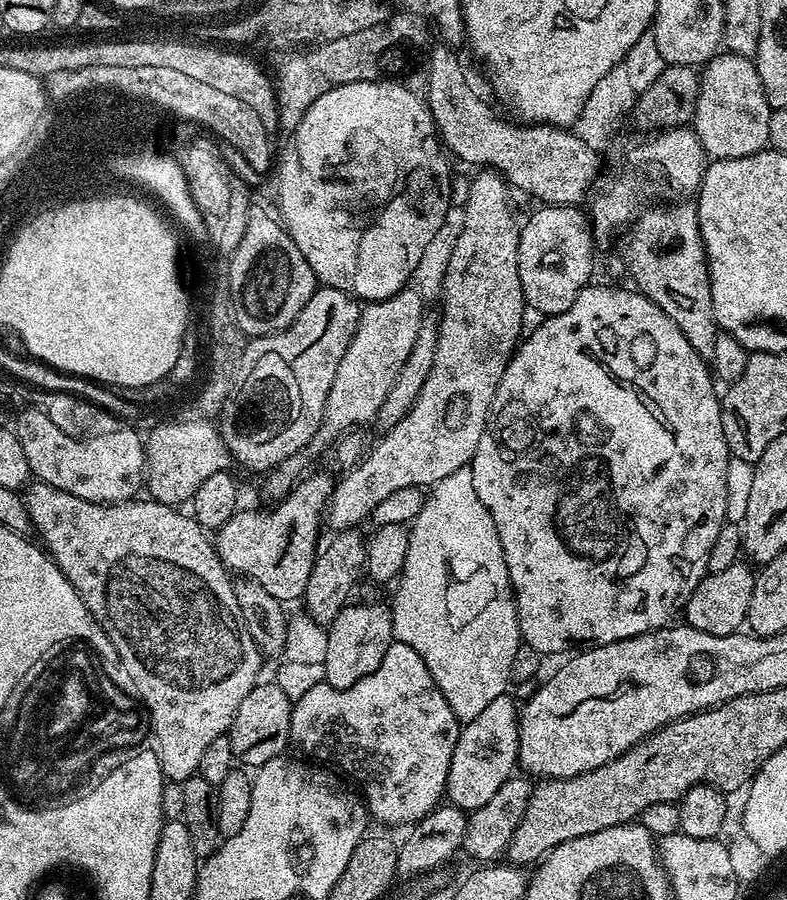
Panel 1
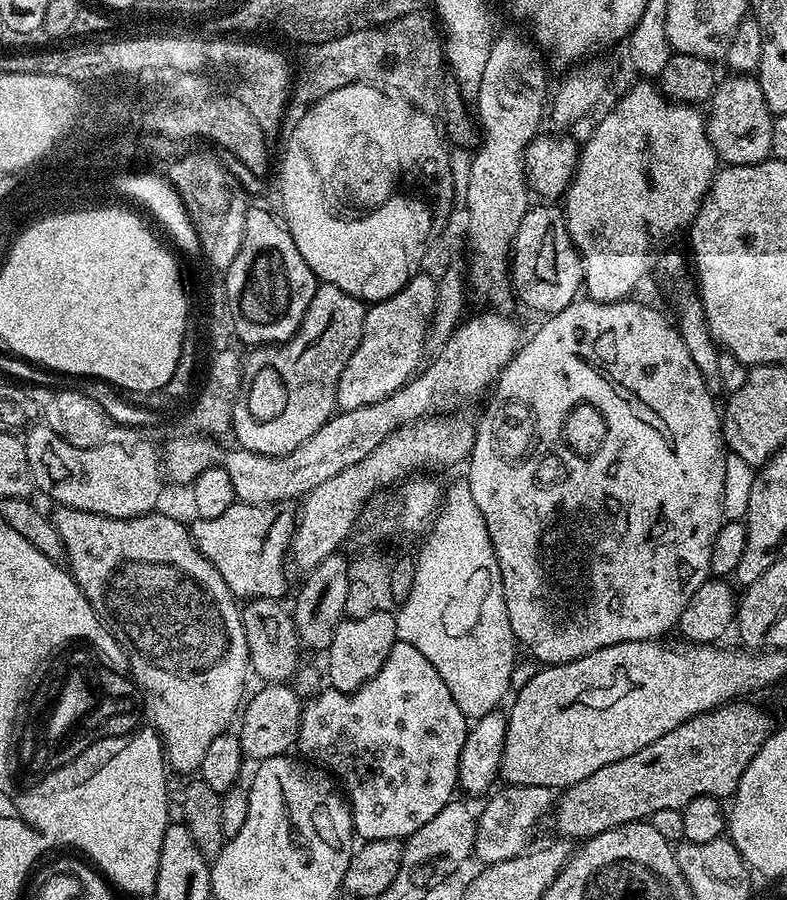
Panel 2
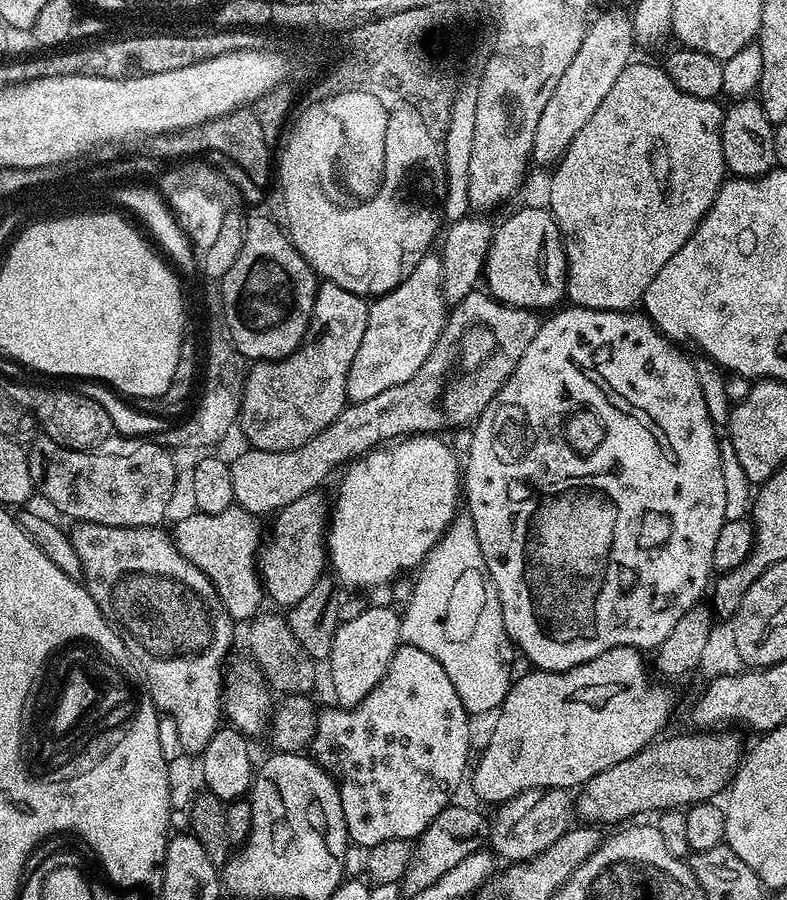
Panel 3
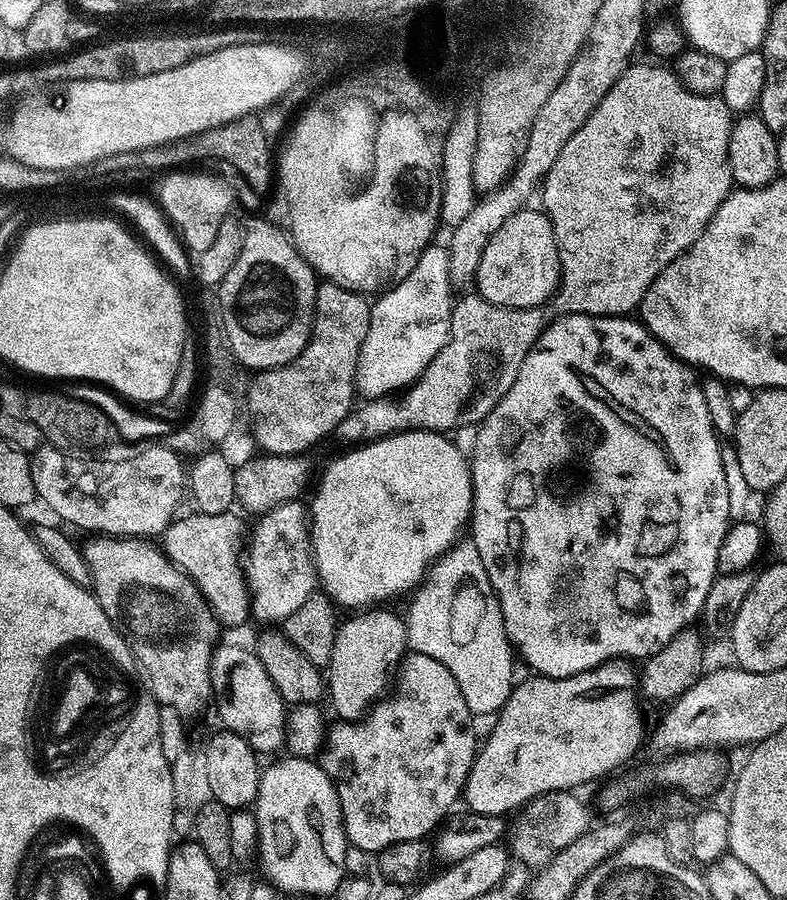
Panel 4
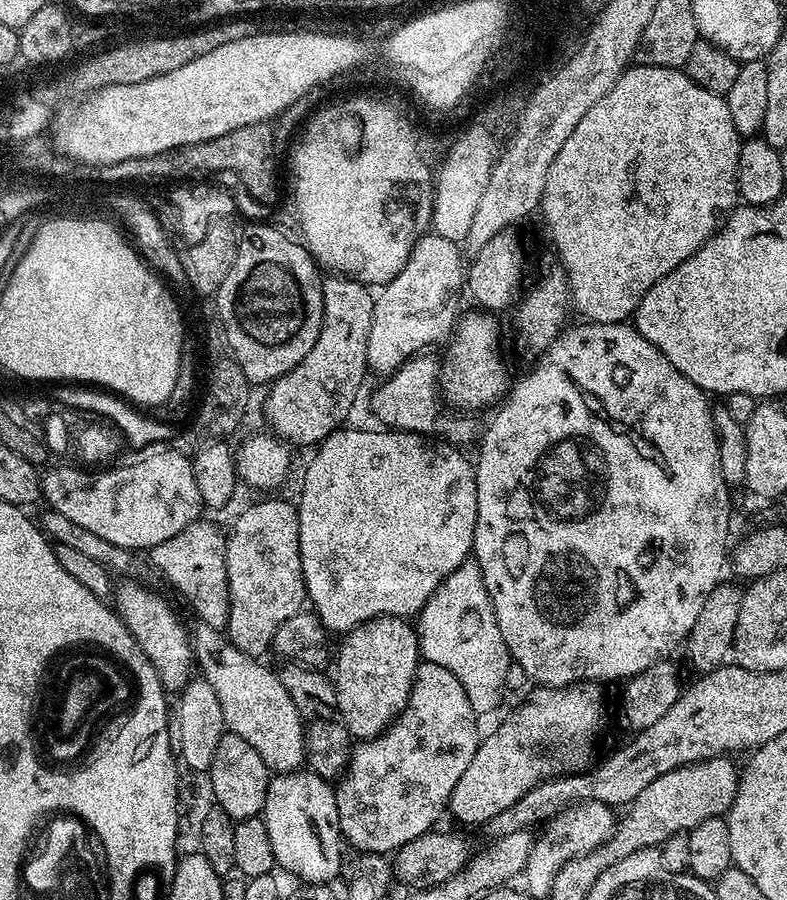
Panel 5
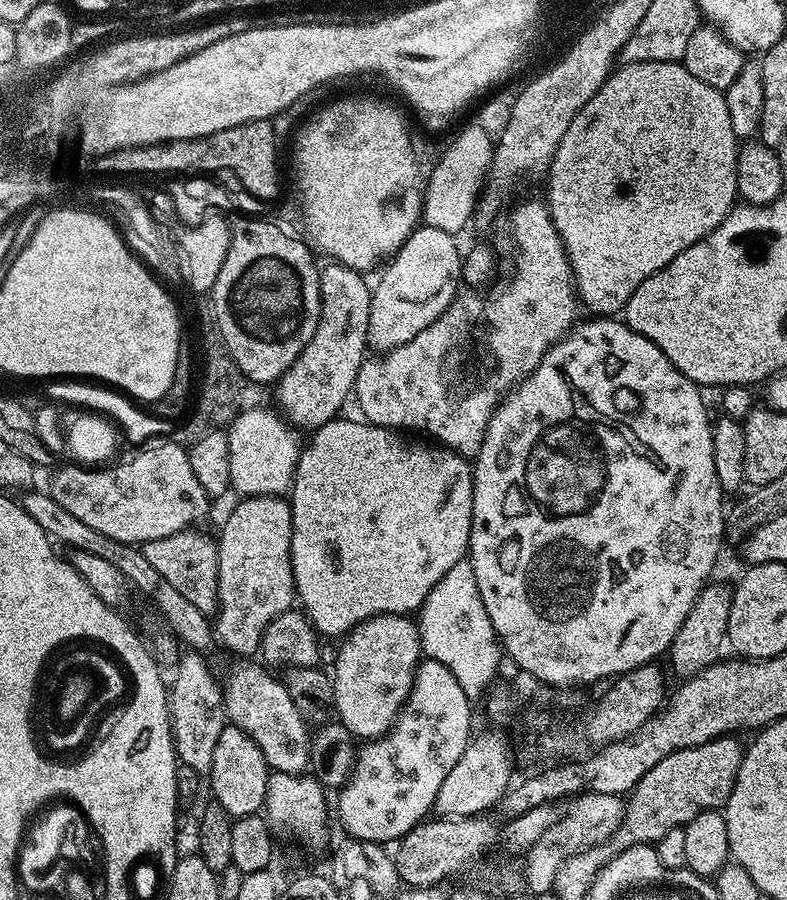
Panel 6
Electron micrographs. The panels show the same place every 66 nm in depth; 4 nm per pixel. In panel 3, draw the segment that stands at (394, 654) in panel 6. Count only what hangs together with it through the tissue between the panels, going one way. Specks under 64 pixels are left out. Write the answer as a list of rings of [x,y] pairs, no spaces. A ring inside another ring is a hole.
[[[368,608],[336,625],[326,667],[332,675],[332,692],[336,695],[335,703],[339,707],[352,708],[362,702],[362,698],[366,698],[366,694],[370,694],[378,682],[382,682],[388,663],[402,643],[400,618],[401,613],[397,609],[395,612],[392,608]]]

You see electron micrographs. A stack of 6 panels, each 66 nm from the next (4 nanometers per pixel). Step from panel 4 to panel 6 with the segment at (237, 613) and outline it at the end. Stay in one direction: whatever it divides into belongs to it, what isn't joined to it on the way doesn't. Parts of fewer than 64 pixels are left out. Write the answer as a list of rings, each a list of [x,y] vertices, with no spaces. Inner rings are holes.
[[[185,530],[170,538],[143,545],[147,561],[166,578],[180,594],[205,614],[217,611],[218,601],[218,544],[204,532]]]

